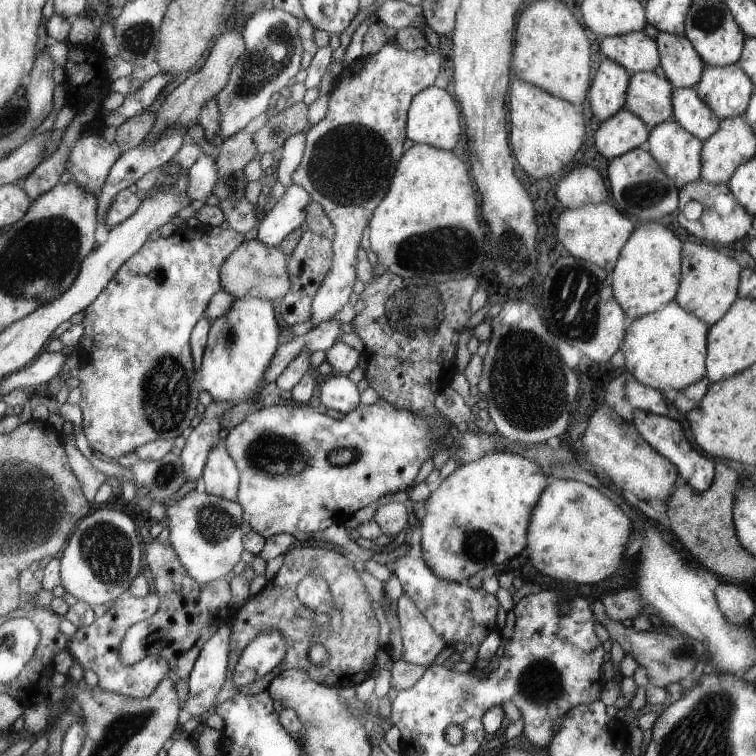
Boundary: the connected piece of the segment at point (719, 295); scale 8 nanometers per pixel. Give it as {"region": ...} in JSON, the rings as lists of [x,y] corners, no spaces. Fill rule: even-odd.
{"region":[[[686,242],[683,249],[683,282],[680,282],[676,303],[702,319],[709,328],[716,325],[736,302],[736,288],[740,279],[740,264],[720,250],[696,242]]]}

